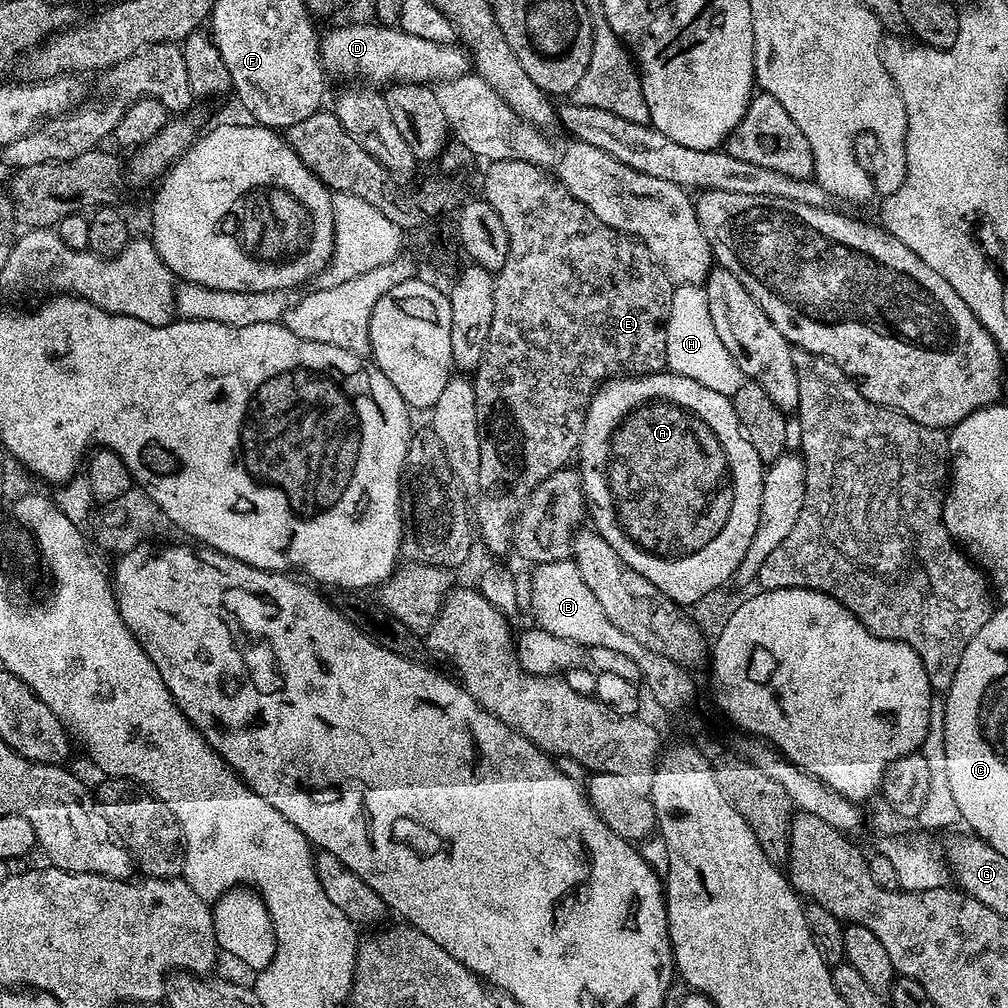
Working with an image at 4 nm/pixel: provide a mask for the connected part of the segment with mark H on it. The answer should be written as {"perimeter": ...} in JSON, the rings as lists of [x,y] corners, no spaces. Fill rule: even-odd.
{"perimeter":[[[677,284],[673,287],[664,333],[667,371],[694,378],[694,382],[702,382],[702,386],[707,386],[709,390],[718,390],[718,394],[729,398],[744,383],[746,378],[738,370],[738,362],[730,358],[726,346],[722,346],[718,333],[714,331],[714,322],[710,322],[710,308],[706,306],[706,294],[701,285]]]}

